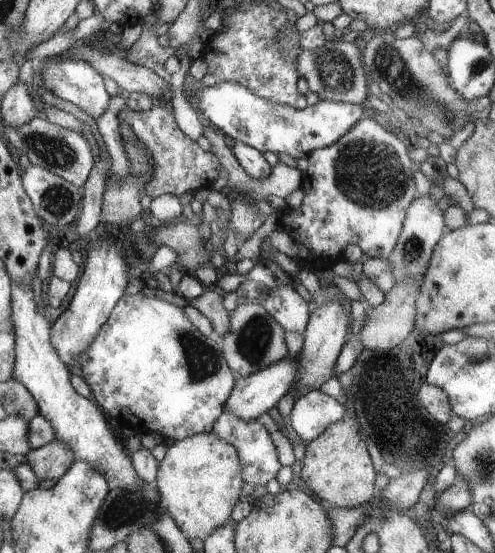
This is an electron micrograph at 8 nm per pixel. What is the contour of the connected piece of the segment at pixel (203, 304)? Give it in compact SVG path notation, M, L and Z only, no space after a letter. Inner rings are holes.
M215 286L208 288L200 297L190 300L192 307L198 309L202 315L208 317L213 327L213 335L218 339L230 331L229 311L222 304L222 292Z

